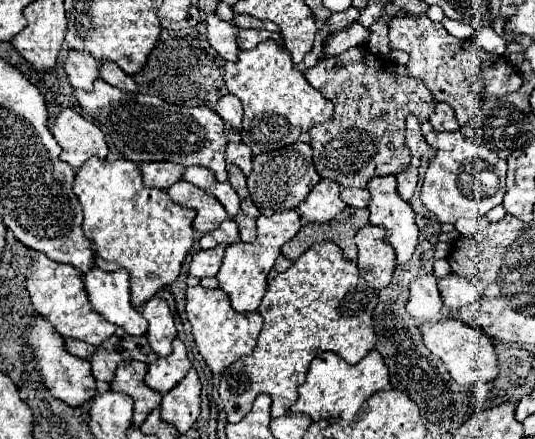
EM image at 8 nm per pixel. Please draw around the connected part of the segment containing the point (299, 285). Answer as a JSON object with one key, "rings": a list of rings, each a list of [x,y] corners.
{"rings":[[[323,241],[309,247],[287,271],[279,273],[275,279],[269,281],[267,293],[259,305],[259,313],[263,315],[265,325],[253,353],[237,359],[233,365],[229,365],[221,373],[219,395],[221,395],[223,409],[227,413],[227,419],[231,423],[241,421],[249,413],[255,397],[261,393],[267,393],[273,399],[271,417],[287,415],[287,411],[299,397],[299,385],[303,385],[309,363],[315,359],[317,353],[331,351],[339,355],[341,359],[345,359],[347,363],[357,365],[375,347],[375,341],[377,341],[375,329],[373,329],[373,309],[377,301],[379,301],[377,293],[359,275],[359,267],[343,259],[341,249],[333,241]]]}

